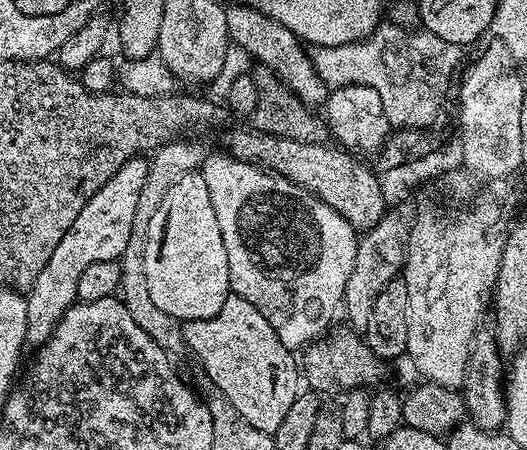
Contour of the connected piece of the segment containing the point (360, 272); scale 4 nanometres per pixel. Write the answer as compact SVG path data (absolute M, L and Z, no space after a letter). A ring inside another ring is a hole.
M383 219L374 229L363 232L358 238L356 259L352 267L352 275L348 275L346 293L342 296L345 324L355 331L365 330L368 315L372 315L372 303L376 303L376 295L384 291L389 281L401 274L404 264L404 229L398 225L389 225Z

